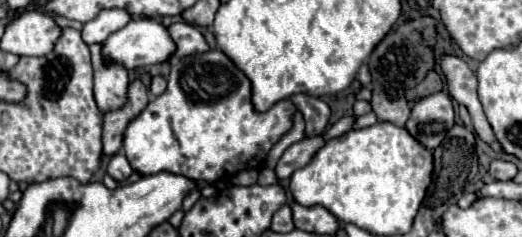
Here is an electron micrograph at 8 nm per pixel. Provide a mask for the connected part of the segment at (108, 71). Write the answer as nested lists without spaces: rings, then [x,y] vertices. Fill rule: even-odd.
[[[91,44],[91,64],[95,74],[95,102],[101,112],[121,108],[129,84],[127,70],[119,62],[103,62],[103,44]]]

